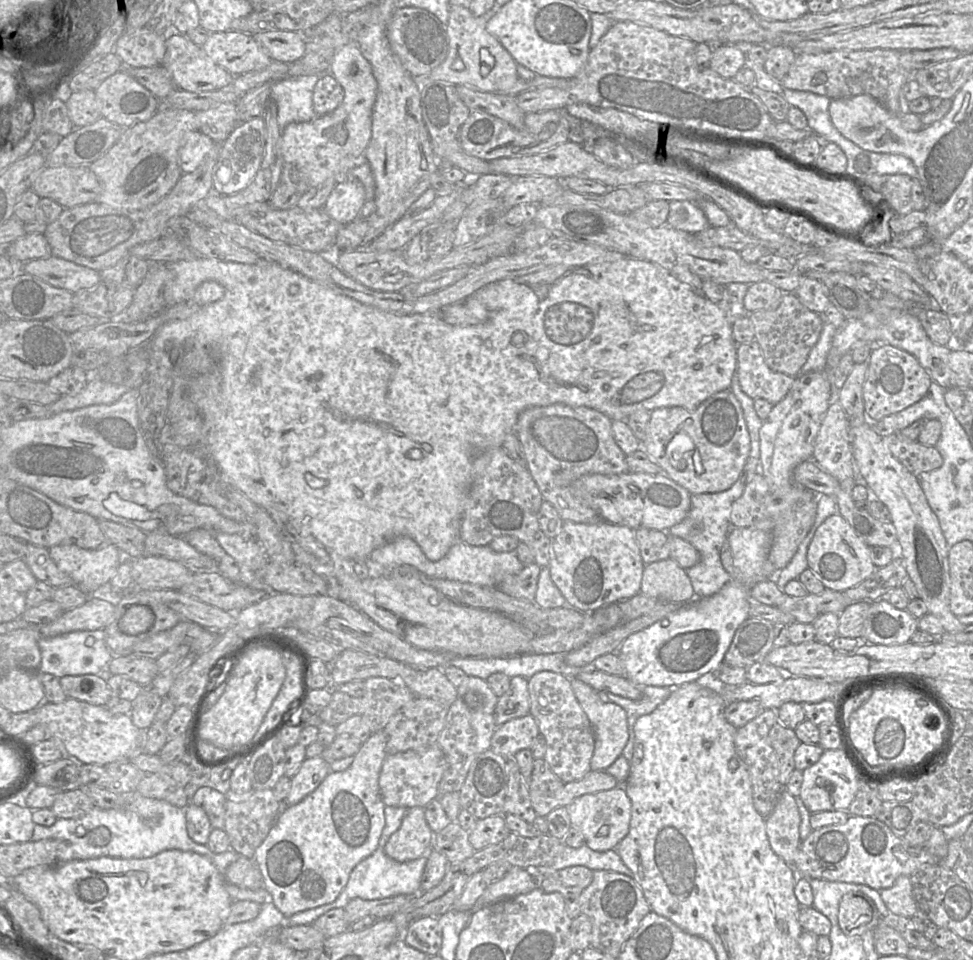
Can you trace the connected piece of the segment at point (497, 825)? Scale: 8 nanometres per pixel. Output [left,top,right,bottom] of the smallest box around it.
[468,815,511,851]

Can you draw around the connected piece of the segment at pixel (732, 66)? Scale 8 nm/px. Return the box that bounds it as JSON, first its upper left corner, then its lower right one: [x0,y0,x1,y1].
[710,45,746,79]

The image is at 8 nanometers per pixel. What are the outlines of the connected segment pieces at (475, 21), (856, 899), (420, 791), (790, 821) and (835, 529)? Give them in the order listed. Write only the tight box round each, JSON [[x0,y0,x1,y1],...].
[[422,6,520,93],[838,891,882,936],[379,745,447,807],[766,788,801,867],[807,513,876,592]]

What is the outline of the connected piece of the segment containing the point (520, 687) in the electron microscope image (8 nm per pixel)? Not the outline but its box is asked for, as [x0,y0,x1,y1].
[494,676,530,727]

